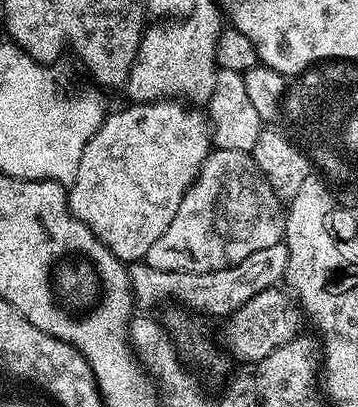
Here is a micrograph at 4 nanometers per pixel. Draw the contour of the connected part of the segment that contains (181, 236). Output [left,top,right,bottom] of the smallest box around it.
[145,148,285,272]

